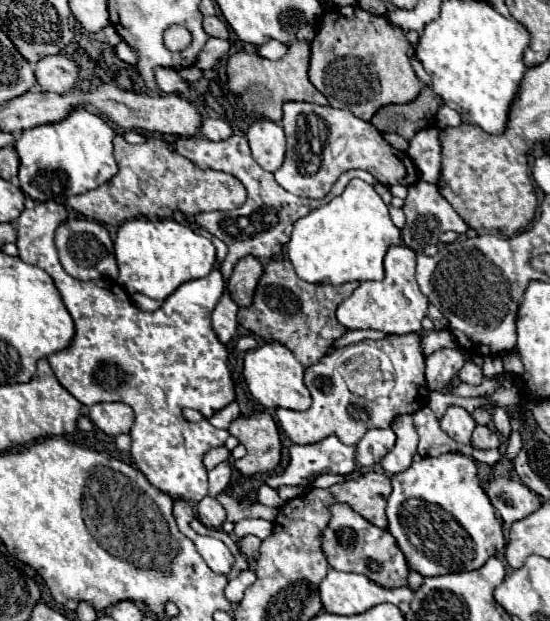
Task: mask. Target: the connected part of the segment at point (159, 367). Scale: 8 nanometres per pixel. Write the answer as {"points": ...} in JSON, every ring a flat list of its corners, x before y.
{"points":[[40,202,32,210,24,210,18,218,18,250,22,254,22,260,26,264,34,264,42,270,46,270,68,312,74,318,76,334,68,348,50,354,46,360,50,362,54,376,58,382,84,406,94,406,100,402,124,402,134,408,134,428,132,428,132,448,130,454,138,466,138,470,148,478,152,486,156,486,160,492,168,494,174,500,174,518,182,534,196,544,198,552,204,561,218,574,228,574,230,566,234,562,232,554,227,546,220,540,200,536,190,528,190,520,194,520,194,508,188,502,186,496,206,496,208,494,208,470,202,462,204,454,216,446,224,446,226,438,230,436,228,430,218,430,210,422,188,422,182,416,184,408,194,408,202,412,206,418,212,416,216,410,228,406,234,402,234,382,230,376,230,370,226,366,228,360,228,348,218,340,214,328,212,328,212,310,218,304,218,300,224,294,224,276,220,270,212,270,208,276,184,282,174,294,166,298,162,308,156,312,142,312,136,308,126,294,126,290,118,284,104,288,98,282,82,282,72,278,64,272,56,246,54,246,54,230,60,222,64,222,68,216,66,208,56,202]]}

